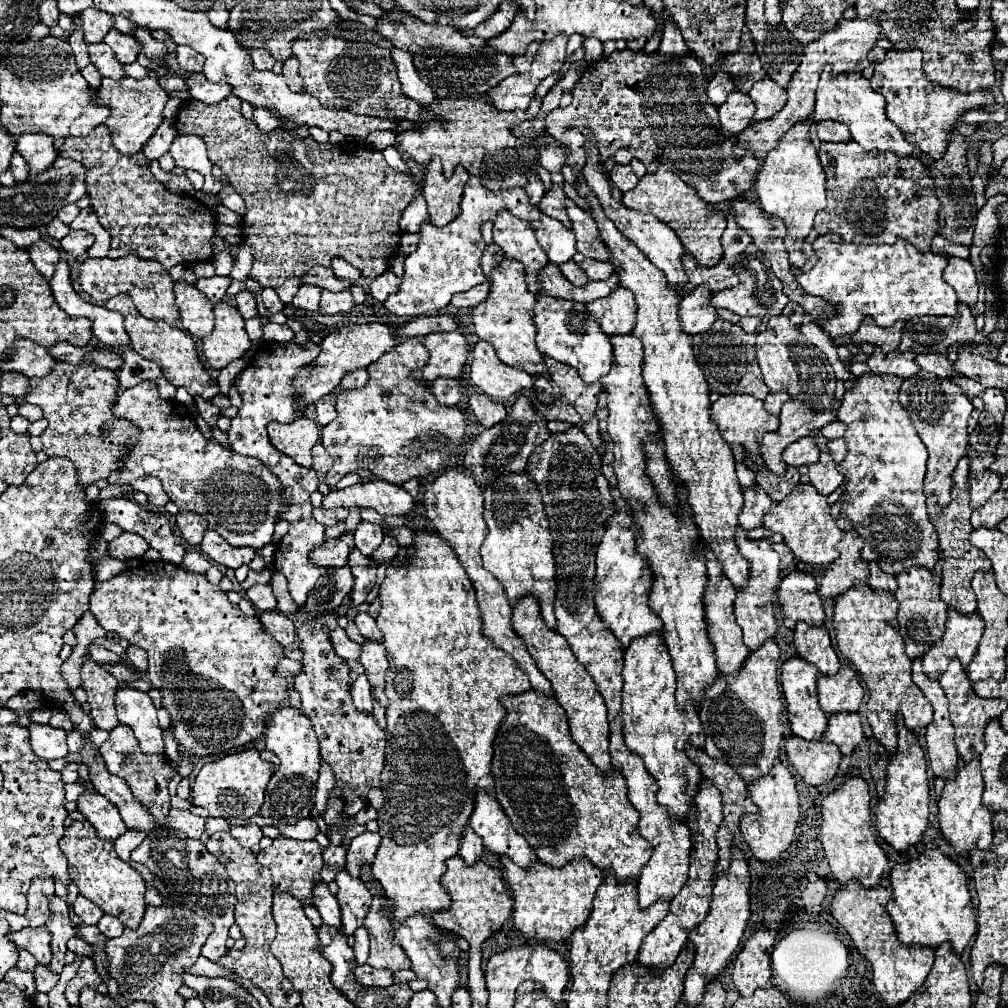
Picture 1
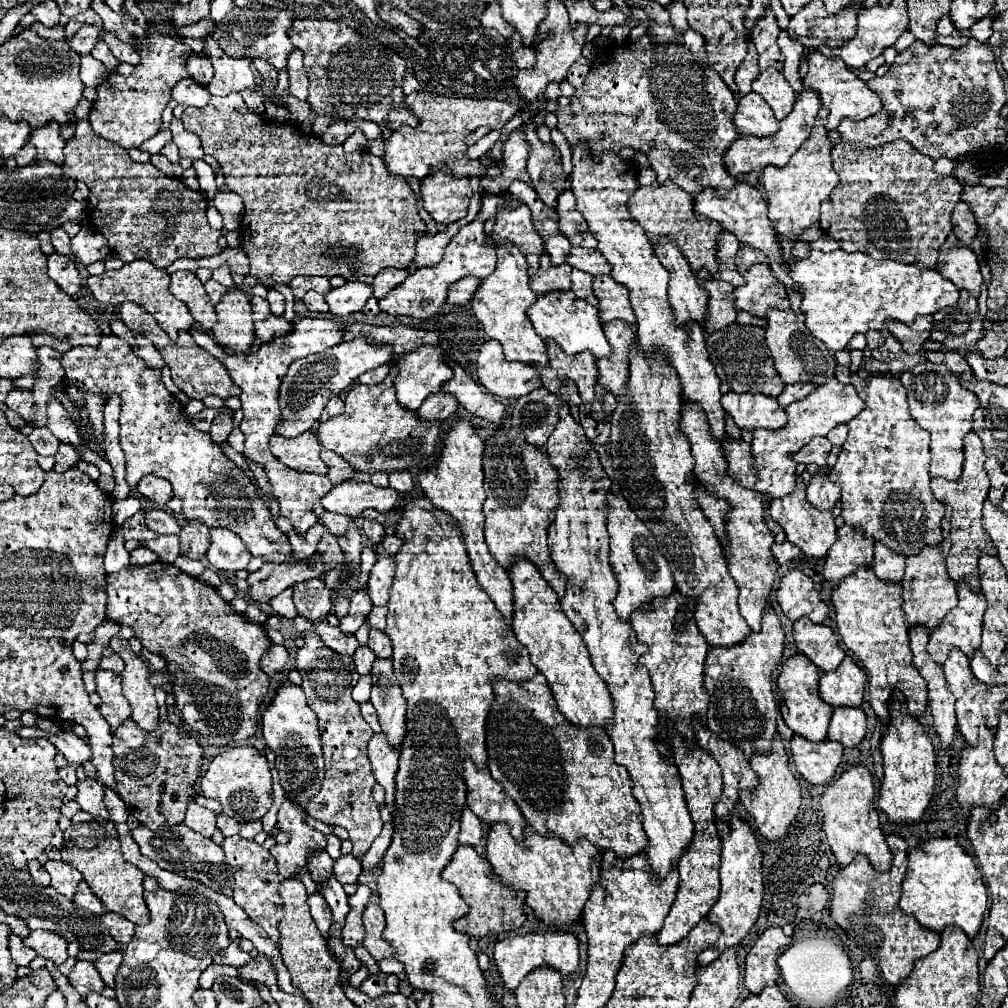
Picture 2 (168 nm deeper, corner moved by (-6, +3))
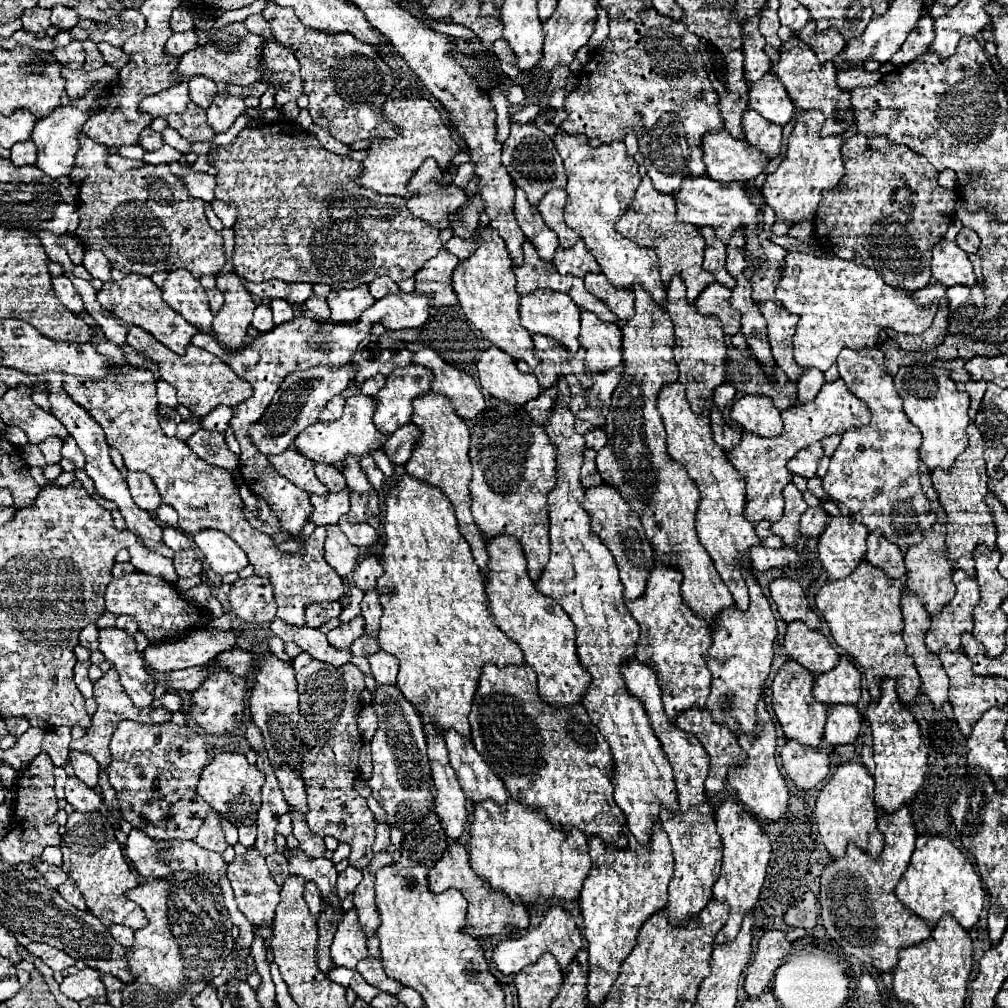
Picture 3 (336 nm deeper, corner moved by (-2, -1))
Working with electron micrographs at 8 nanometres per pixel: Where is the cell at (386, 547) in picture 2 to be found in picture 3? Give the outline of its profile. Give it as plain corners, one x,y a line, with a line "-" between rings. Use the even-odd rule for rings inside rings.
371,556
367,560
363,560
355,572
353,572
353,582
357,588
361,588
363,592
375,588
375,580
383,574
383,566
381,566
381,560
379,556

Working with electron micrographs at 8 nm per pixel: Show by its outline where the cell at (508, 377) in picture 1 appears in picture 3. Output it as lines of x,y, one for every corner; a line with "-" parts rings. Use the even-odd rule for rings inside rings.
495,346
481,354
481,360
477,362
477,374
481,386
503,402
523,406
541,392
537,376
519,372
515,360

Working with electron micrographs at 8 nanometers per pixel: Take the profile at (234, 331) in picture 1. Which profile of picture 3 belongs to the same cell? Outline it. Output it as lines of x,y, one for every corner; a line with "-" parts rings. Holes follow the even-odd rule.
235,272
217,274
217,288
223,292
225,302
213,318
213,334
225,348
237,350
245,342
255,310
255,300
243,286
243,278

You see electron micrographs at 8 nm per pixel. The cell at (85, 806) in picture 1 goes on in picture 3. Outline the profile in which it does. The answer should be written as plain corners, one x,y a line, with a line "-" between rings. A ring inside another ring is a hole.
77,776
67,778
65,784
65,800
77,810
77,812
95,812
103,804
99,794
93,788
87,788

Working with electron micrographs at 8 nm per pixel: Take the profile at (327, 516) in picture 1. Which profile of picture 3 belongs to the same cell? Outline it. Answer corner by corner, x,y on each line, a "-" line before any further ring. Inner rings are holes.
337,524
327,526
325,540
325,560
335,568
341,578
347,578
357,566
357,548
349,544

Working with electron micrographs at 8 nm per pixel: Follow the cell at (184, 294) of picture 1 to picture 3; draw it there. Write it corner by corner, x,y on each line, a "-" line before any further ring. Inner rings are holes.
177,268
169,272
165,284
163,284
163,300
179,314
183,314
185,320
189,320
193,326
197,326
203,332
211,330
213,314
207,304
205,288
199,284
197,278
187,272
187,268

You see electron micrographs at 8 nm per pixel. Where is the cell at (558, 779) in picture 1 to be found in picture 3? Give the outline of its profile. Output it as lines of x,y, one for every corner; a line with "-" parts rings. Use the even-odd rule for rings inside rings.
485,664
481,668
477,692
473,696
473,708
469,712
471,740
475,750
481,752
483,760
491,770
505,782
505,788
511,796
517,796
523,804
539,808
545,812
547,820
557,828
579,828
585,836
599,836
605,844
627,848
627,836
623,834
625,816
613,800
613,758
609,744
601,736
599,728
591,722
581,704
555,708
553,716
549,704
545,704
537,694
537,676
535,670
527,664
523,666
503,666

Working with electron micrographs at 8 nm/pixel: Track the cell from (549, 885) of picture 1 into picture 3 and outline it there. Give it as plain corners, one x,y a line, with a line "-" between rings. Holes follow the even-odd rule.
509,796
505,806
493,804
493,800
477,802
473,808
473,820
469,824
469,864
471,868
485,878
491,888
503,890
509,894
513,902
525,902
533,904
535,900
549,900
549,898
563,898
563,900
575,900
581,892
581,886
589,874
591,860
587,854
587,838
583,832
563,830
555,828
551,822
547,822
545,814
541,810
529,808
519,802
519,798

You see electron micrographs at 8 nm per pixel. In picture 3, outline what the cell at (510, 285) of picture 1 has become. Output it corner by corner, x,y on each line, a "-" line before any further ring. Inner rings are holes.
489,226
477,228
473,236
481,238
481,244
473,252
471,258
457,264
453,272
453,290
457,300
467,316
467,320
483,332
483,336
507,352
515,360
525,360
531,368
539,364
533,352
531,334
519,322
519,294
515,290
515,274
513,260
505,248
503,238

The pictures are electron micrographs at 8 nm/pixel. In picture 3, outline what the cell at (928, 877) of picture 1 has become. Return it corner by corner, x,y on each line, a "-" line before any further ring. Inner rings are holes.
917,836
917,848
895,892
897,898
907,908
917,912
923,920
935,924
941,914
951,912
965,930
969,930
979,920
987,897
979,874
973,870
971,860
947,838
941,836

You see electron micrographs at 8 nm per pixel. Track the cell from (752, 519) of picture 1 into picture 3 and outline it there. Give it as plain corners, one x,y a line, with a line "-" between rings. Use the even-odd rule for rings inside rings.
713,408
711,414
711,430
713,430
713,440
723,448
723,450
729,450
733,448
735,444
739,444
741,440
741,430
735,430
731,428
725,418
723,418
723,412
719,408

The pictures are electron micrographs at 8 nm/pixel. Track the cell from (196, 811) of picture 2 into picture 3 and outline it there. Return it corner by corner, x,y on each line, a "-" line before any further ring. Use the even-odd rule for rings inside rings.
211,812
211,814
205,818
203,826
199,828
199,836
197,836
195,842
197,842
201,848
213,850
213,852
219,852
219,854
227,848
225,834
223,834
223,830
221,830
221,818
219,818
215,812

